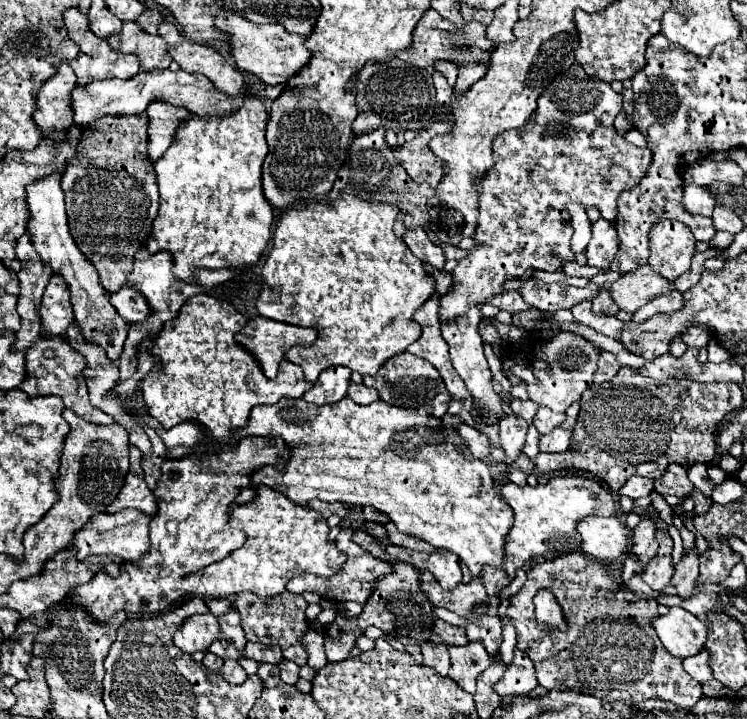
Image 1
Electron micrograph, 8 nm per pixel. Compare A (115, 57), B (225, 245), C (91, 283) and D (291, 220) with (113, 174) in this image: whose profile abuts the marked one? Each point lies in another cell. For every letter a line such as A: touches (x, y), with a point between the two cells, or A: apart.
A: apart
B: touches (158, 197)
C: touches (76, 242)
D: apart

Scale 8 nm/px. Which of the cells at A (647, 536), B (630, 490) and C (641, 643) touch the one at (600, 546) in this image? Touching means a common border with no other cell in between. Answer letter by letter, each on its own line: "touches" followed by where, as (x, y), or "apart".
A: touches (628, 542)
B: apart
C: touches (597, 559)

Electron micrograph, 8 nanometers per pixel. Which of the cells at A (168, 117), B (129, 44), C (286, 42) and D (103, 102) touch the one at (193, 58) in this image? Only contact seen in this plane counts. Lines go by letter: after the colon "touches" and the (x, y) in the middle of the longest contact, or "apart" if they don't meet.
A: apart
B: touches (166, 45)
C: touches (237, 67)
D: touches (212, 83)

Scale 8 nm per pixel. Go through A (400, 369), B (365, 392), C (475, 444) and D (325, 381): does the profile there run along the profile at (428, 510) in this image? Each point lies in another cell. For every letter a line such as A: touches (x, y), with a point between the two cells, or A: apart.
A: touches (410, 408)
B: touches (359, 403)
C: touches (464, 446)
D: touches (322, 404)

